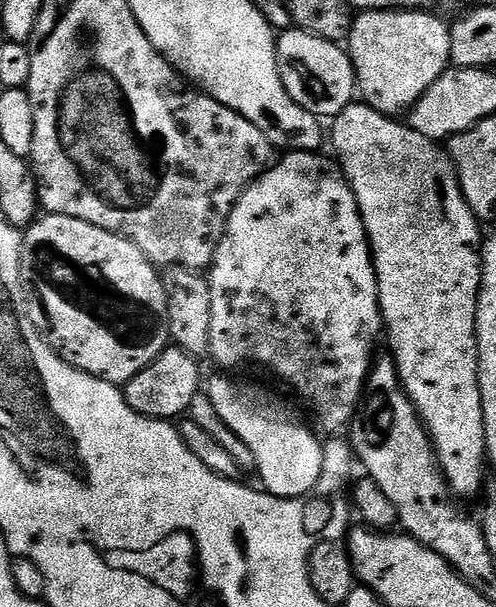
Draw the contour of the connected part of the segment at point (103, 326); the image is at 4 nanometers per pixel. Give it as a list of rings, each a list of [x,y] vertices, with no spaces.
[[[43,215],[25,229],[22,237],[22,289],[26,295],[28,314],[36,326],[36,330],[46,337],[59,356],[63,356],[73,368],[92,374],[109,384],[125,386],[129,380],[136,378],[140,370],[148,367],[153,360],[171,343],[170,327],[168,326],[168,302],[164,298],[164,286],[159,269],[132,243],[114,232],[92,226],[83,220],[67,216]]]

